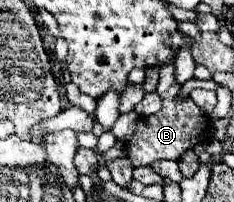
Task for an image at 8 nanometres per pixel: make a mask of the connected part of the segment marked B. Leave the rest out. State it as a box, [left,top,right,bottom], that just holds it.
[126,63,210,167]

